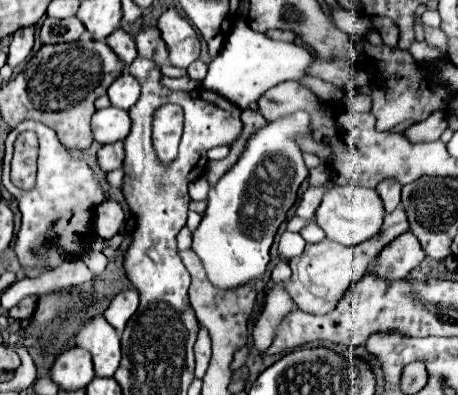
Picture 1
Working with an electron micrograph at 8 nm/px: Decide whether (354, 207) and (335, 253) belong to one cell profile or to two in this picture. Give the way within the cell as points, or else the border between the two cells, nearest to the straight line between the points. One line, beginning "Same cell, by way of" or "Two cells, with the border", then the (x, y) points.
Two cells, with the border (326, 238), (339, 242), (344, 246), (357, 246), (380, 232), (385, 213)

